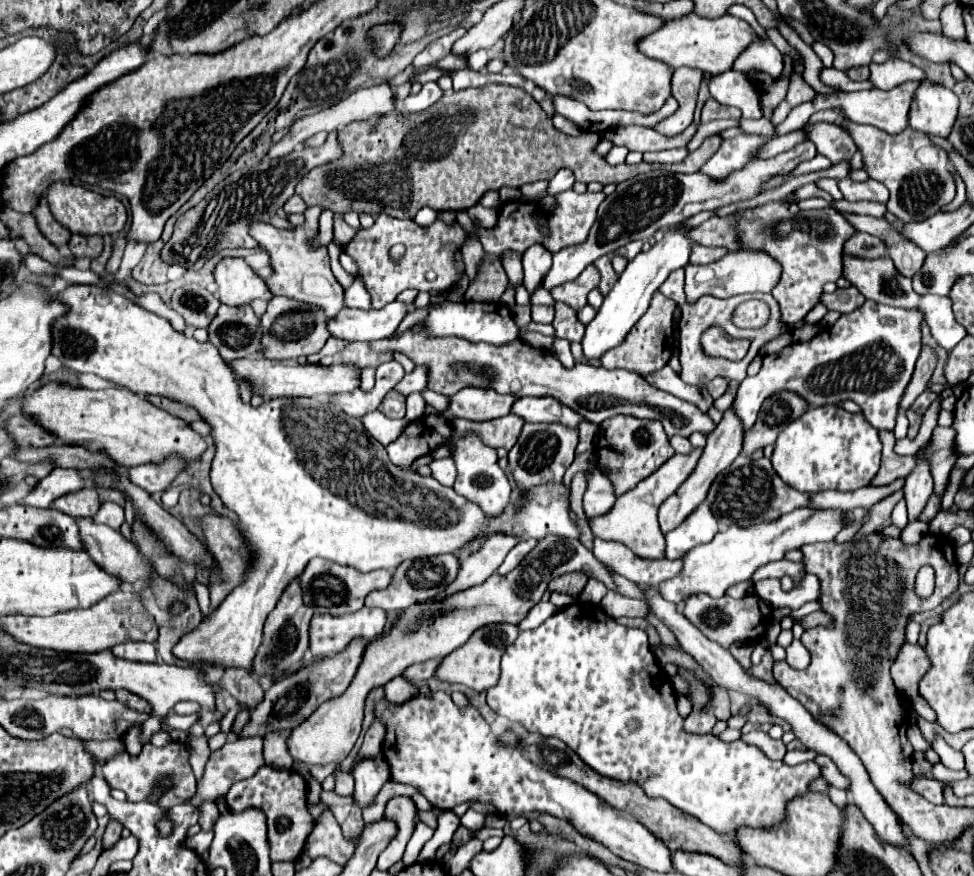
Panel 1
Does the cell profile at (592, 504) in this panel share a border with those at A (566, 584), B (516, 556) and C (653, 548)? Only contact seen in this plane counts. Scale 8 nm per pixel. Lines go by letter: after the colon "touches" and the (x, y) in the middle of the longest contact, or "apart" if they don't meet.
A: apart
B: apart
C: touches (606, 513)

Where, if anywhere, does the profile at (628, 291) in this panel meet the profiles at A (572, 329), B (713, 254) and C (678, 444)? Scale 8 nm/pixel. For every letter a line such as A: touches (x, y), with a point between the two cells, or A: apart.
A: touches (583, 334)
B: touches (690, 252)
C: apart

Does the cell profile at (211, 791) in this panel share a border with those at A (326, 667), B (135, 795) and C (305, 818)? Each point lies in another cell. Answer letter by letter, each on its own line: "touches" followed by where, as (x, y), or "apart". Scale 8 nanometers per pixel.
A: touches (248, 736)
B: touches (195, 790)
C: touches (243, 779)

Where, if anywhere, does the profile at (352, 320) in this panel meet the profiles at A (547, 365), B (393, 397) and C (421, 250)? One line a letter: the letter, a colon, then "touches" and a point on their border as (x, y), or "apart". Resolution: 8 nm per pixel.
A: touches (381, 339)
B: apart
C: touches (384, 305)

